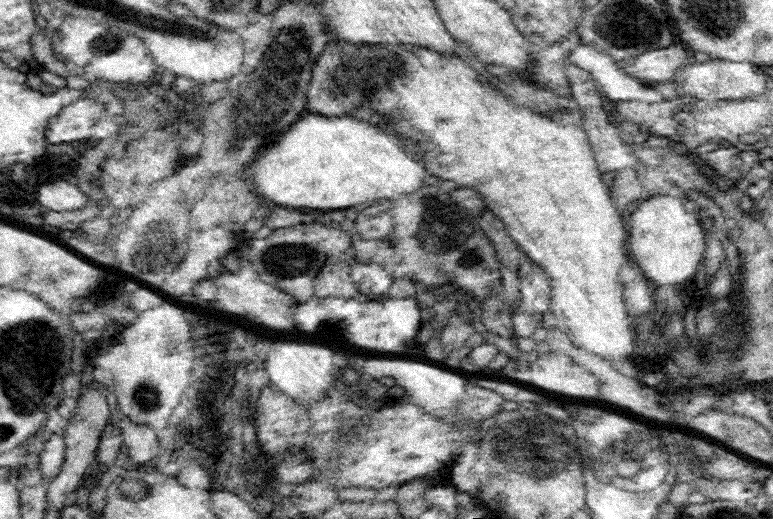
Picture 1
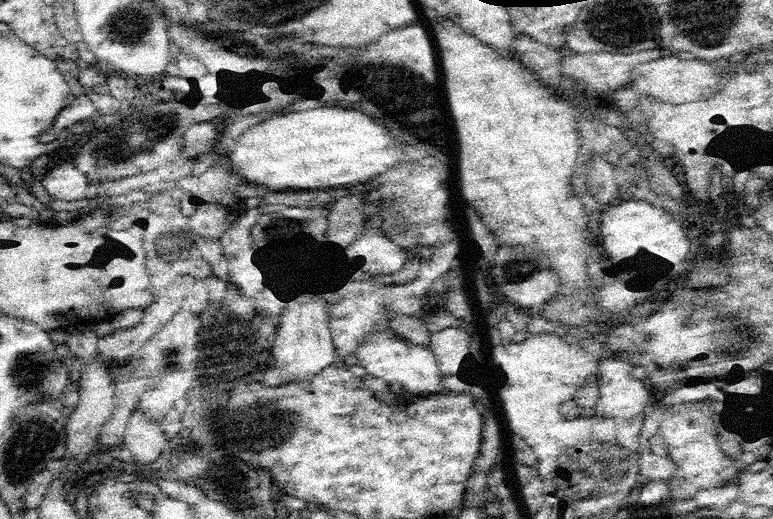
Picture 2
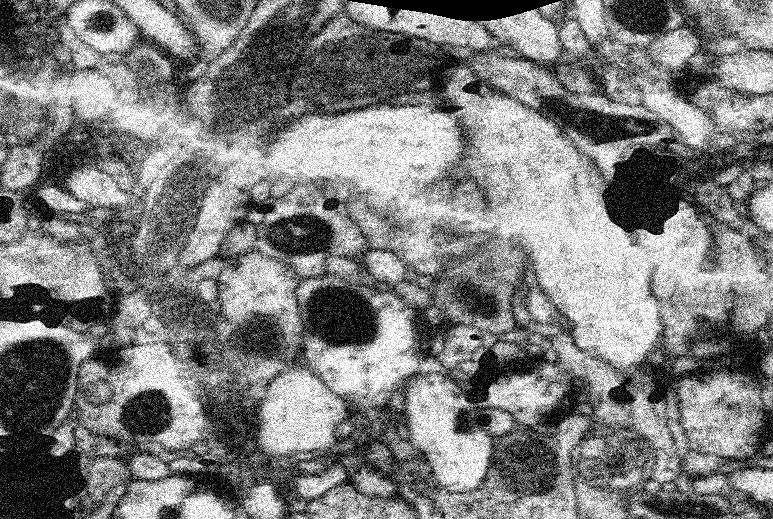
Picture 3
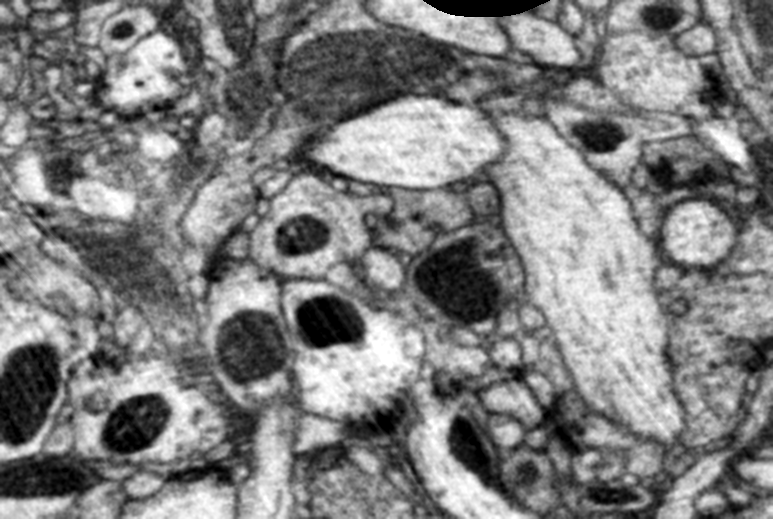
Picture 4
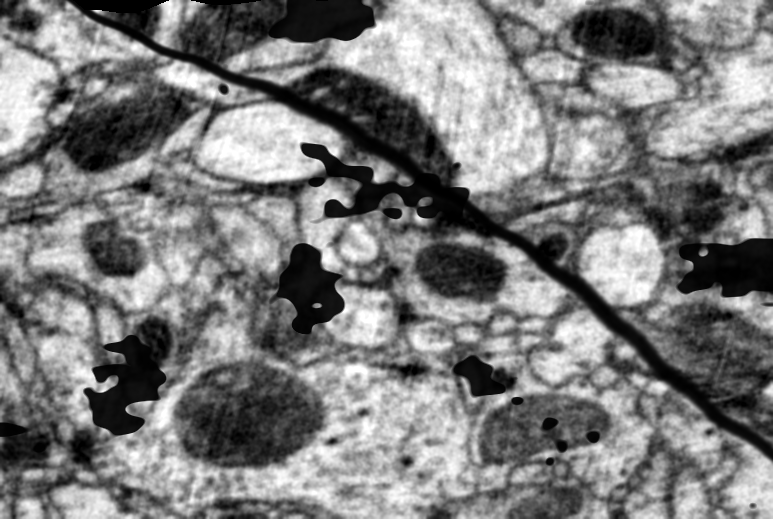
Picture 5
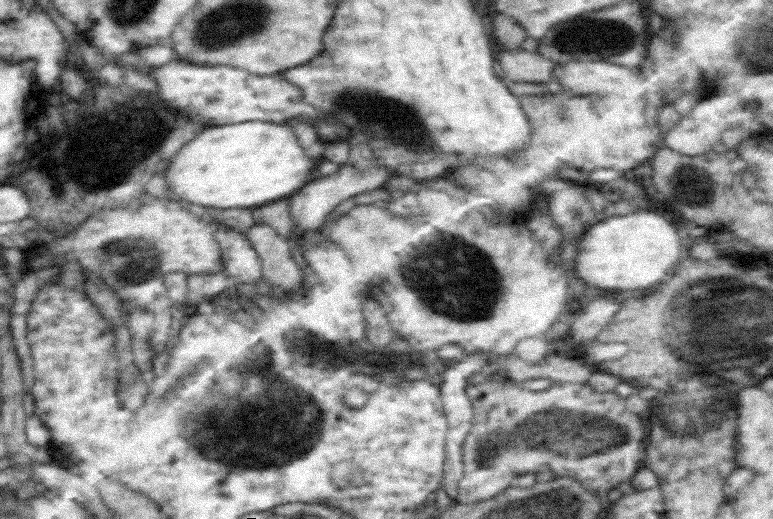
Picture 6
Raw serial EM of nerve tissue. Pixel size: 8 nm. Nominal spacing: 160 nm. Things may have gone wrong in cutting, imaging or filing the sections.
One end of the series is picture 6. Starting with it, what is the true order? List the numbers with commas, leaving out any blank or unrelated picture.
6, 5, 2, 1, 3, 4

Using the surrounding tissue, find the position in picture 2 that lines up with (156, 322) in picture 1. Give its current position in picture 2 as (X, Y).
(157, 341)

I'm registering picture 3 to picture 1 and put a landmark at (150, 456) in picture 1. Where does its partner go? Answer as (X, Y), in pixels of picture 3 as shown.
(152, 469)

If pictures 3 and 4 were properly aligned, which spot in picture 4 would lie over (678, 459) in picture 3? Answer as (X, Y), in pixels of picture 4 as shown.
(669, 453)

